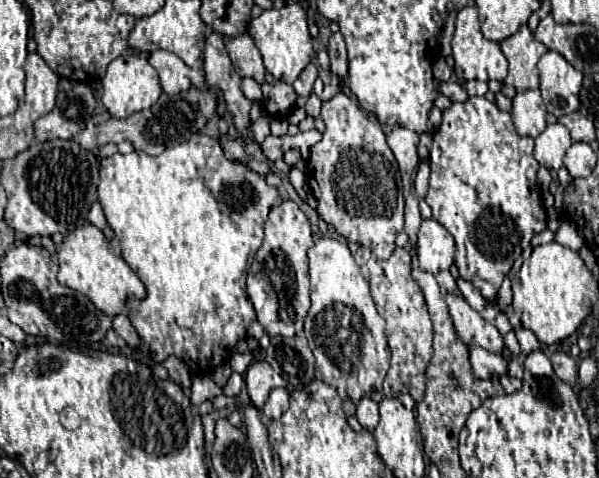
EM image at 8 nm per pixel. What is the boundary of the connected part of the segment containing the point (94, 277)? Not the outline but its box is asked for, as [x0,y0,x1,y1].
[58,223,146,317]

